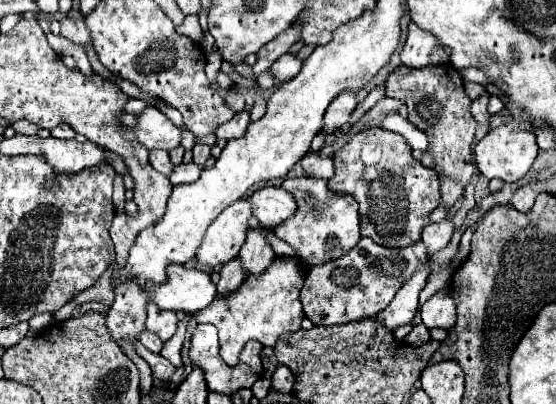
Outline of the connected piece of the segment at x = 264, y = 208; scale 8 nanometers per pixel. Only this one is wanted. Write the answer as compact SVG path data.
M263 187L257 189L251 197L251 211L259 219L261 227L265 229L275 229L281 221L291 217L297 209L297 203L293 195L289 195L281 187Z

